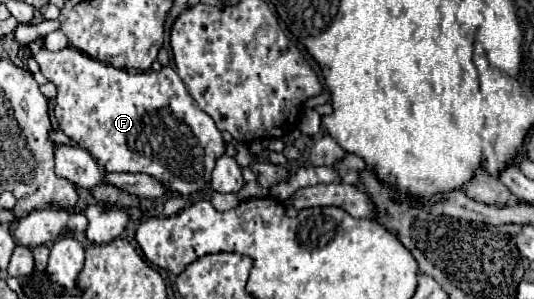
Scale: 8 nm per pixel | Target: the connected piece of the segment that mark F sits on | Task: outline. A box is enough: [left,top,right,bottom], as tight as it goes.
[35,46,225,196]

